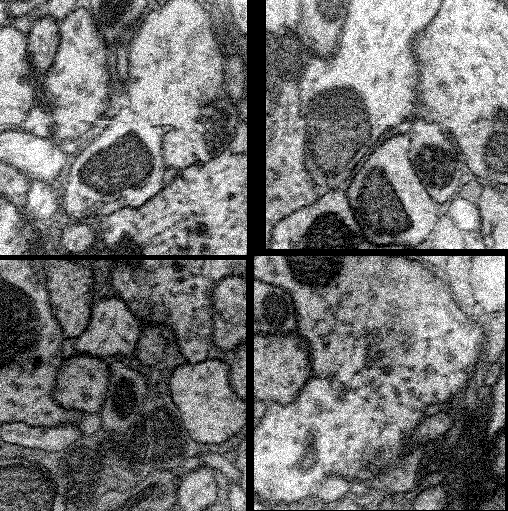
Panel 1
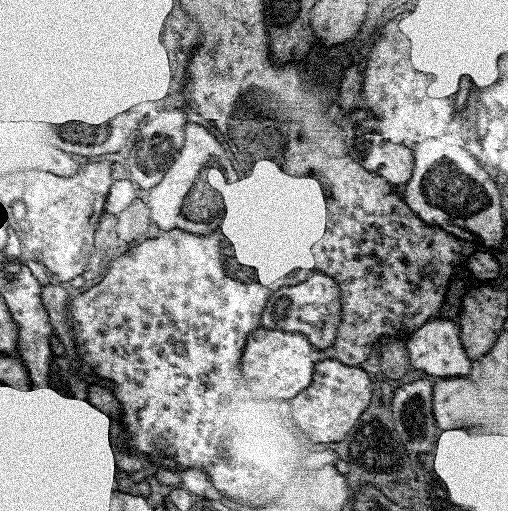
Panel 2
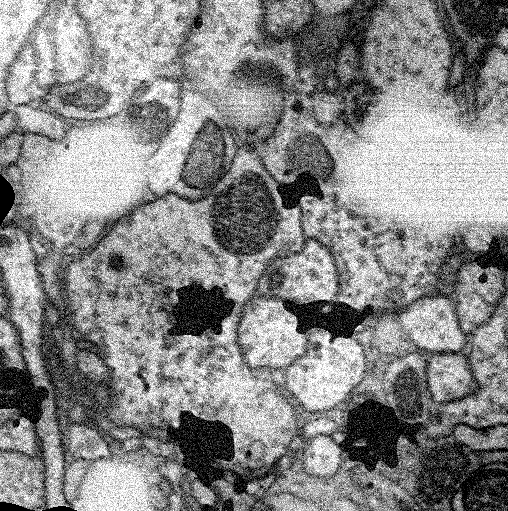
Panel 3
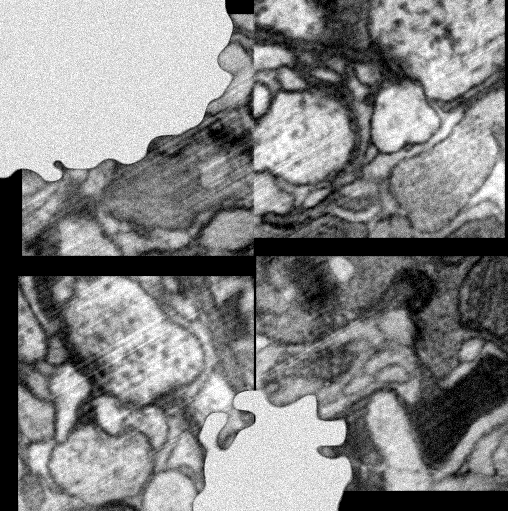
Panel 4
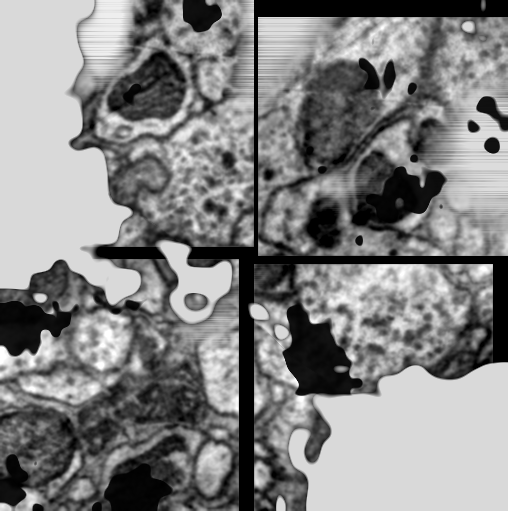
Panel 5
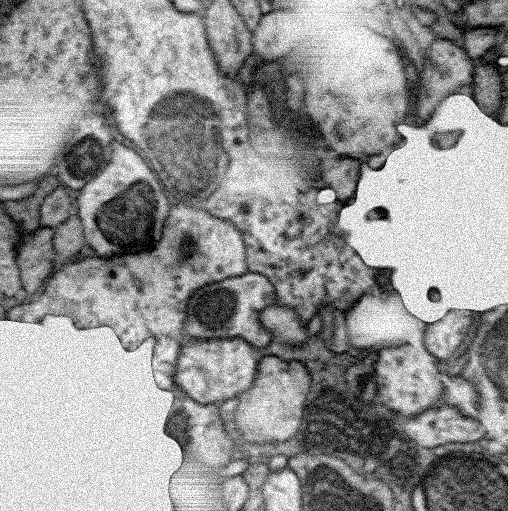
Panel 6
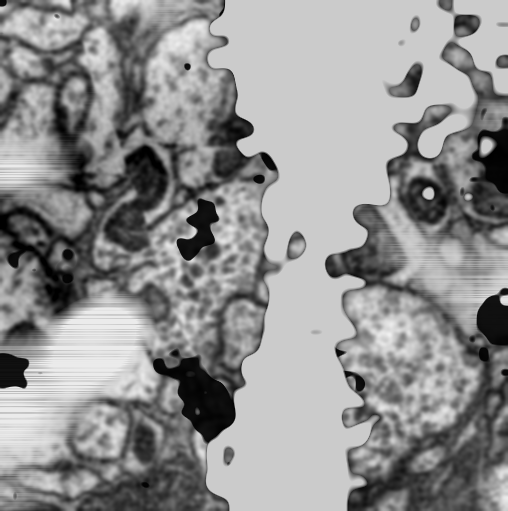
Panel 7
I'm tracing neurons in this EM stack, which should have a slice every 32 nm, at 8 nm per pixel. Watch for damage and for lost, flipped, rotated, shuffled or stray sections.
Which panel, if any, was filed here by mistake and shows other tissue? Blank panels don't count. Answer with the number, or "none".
4

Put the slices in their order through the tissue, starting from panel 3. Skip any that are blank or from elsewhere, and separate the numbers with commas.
3, 2, 1, 7, 5, 6

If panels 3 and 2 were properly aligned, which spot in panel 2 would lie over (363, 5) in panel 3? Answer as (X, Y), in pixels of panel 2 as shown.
(365, 34)

